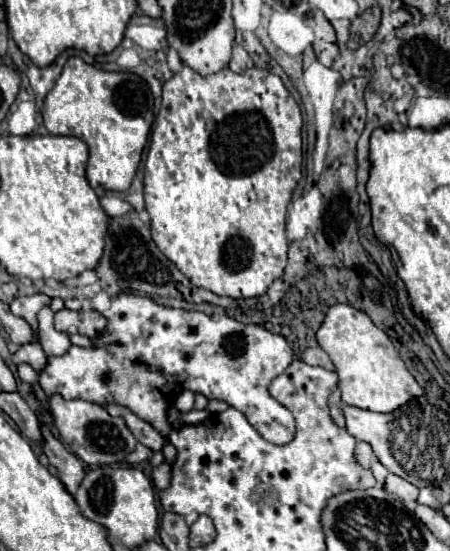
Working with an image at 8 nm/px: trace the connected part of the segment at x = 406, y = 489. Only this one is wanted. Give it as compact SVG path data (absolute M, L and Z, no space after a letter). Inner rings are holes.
M388 473L386 477L386 483L384 483L384 489L388 493L394 493L398 495L400 499L404 499L406 503L414 503L416 501L416 495L418 495L418 489L414 485L410 485L406 479L394 475L394 473Z

